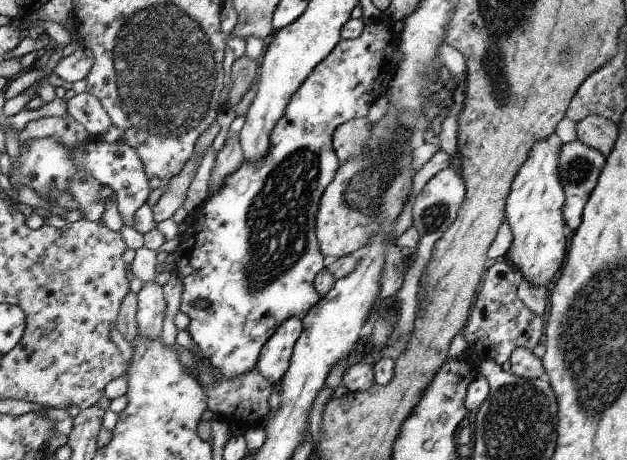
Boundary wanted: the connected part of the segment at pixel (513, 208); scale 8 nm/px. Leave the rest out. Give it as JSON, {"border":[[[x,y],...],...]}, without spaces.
{"border":[[[554,135],[533,145],[527,161],[519,169],[506,199],[505,217],[513,241],[505,259],[531,285],[547,287],[564,265],[569,244],[569,230],[563,219],[565,191],[559,181],[559,153],[561,141]]]}

